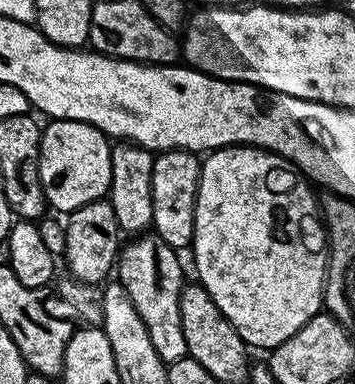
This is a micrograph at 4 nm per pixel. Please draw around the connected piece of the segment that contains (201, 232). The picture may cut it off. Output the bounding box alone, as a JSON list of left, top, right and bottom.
[193,147,327,348]

